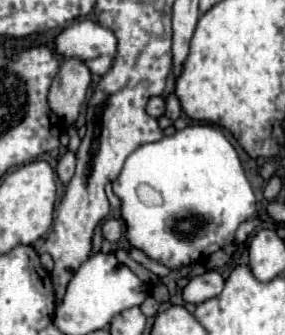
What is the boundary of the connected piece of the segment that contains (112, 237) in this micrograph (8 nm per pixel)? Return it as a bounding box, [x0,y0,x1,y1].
[103,219,123,241]

